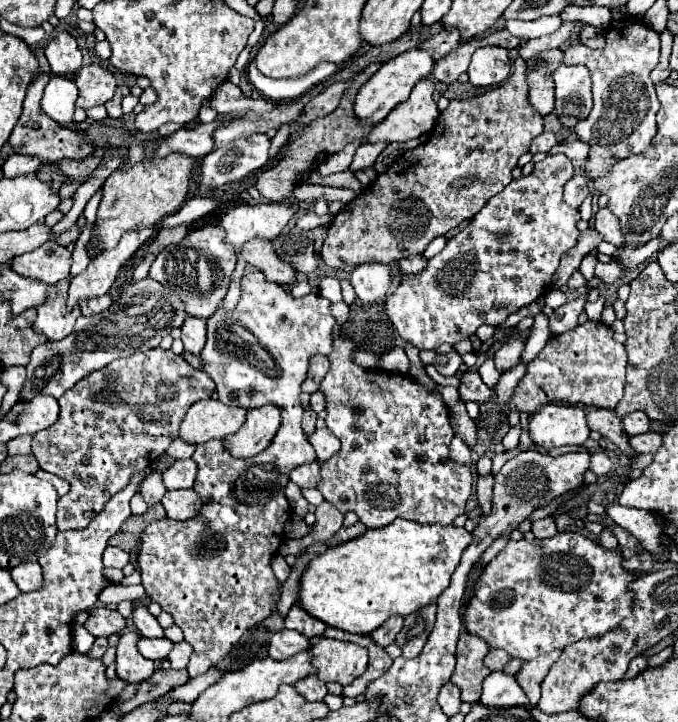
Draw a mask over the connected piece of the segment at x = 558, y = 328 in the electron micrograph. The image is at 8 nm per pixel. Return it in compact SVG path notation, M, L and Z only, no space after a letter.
M587 287L587 292L583 296L579 296L573 302L563 304L561 308L557 308L549 316L549 328L551 328L553 334L563 334L563 332L569 332L569 330L573 330L577 326L577 316L583 312L587 296L589 296L589 287Z

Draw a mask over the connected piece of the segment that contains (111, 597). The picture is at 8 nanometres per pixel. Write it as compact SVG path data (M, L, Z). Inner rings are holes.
M107 584L99 594L99 604L119 604L121 600L145 600L147 592L143 584L137 586L123 586L123 584Z

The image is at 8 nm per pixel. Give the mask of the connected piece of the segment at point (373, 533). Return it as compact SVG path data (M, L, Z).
M395 518L381 530L367 530L361 538L353 538L345 544L327 548L327 552L315 556L301 578L301 606L315 618L329 626L341 628L351 634L369 634L377 630L389 616L409 616L433 602L449 586L451 574L459 566L463 550L469 546L473 536L465 528L441 526L441 524L419 524L413 520Z

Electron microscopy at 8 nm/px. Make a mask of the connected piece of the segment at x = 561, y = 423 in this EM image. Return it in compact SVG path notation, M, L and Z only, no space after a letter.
M545 404L529 422L531 440L545 450L567 444L585 444L589 432L585 410L571 404Z

